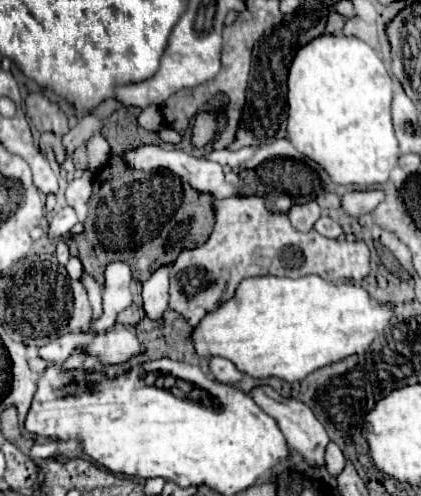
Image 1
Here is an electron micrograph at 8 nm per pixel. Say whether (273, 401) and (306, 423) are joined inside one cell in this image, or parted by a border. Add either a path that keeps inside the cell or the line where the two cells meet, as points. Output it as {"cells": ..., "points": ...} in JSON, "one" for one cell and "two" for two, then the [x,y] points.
{"cells":"one","points":[[288,414]]}

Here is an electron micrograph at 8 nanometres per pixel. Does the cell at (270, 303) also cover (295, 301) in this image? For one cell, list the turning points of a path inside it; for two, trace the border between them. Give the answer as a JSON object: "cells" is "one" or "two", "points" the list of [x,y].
{"cells":"one","points":[[283,309]]}

